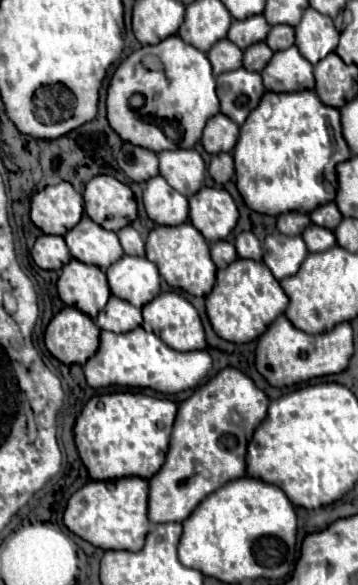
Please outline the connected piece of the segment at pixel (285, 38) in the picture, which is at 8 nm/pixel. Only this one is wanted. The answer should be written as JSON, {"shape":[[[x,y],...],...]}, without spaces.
{"shape":[[[273,26],[269,36],[265,38],[265,42],[269,44],[269,48],[273,52],[291,48],[295,44],[295,30],[291,26]]]}

